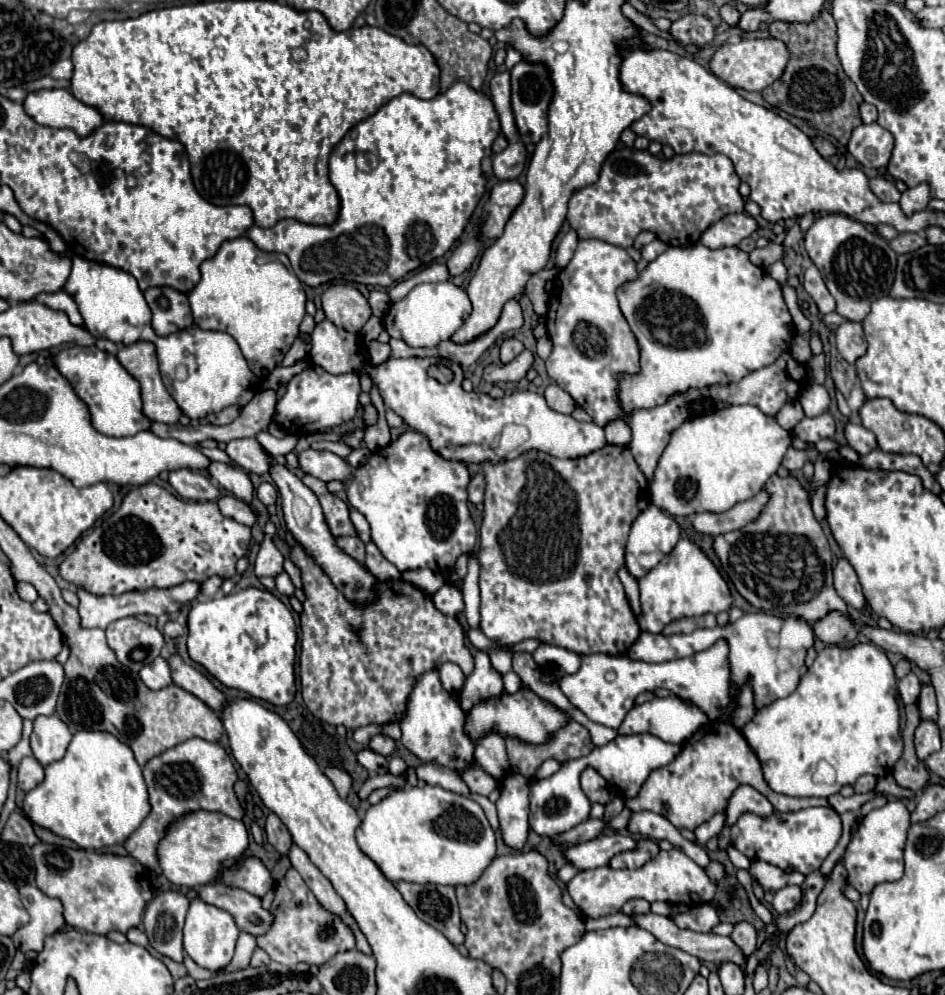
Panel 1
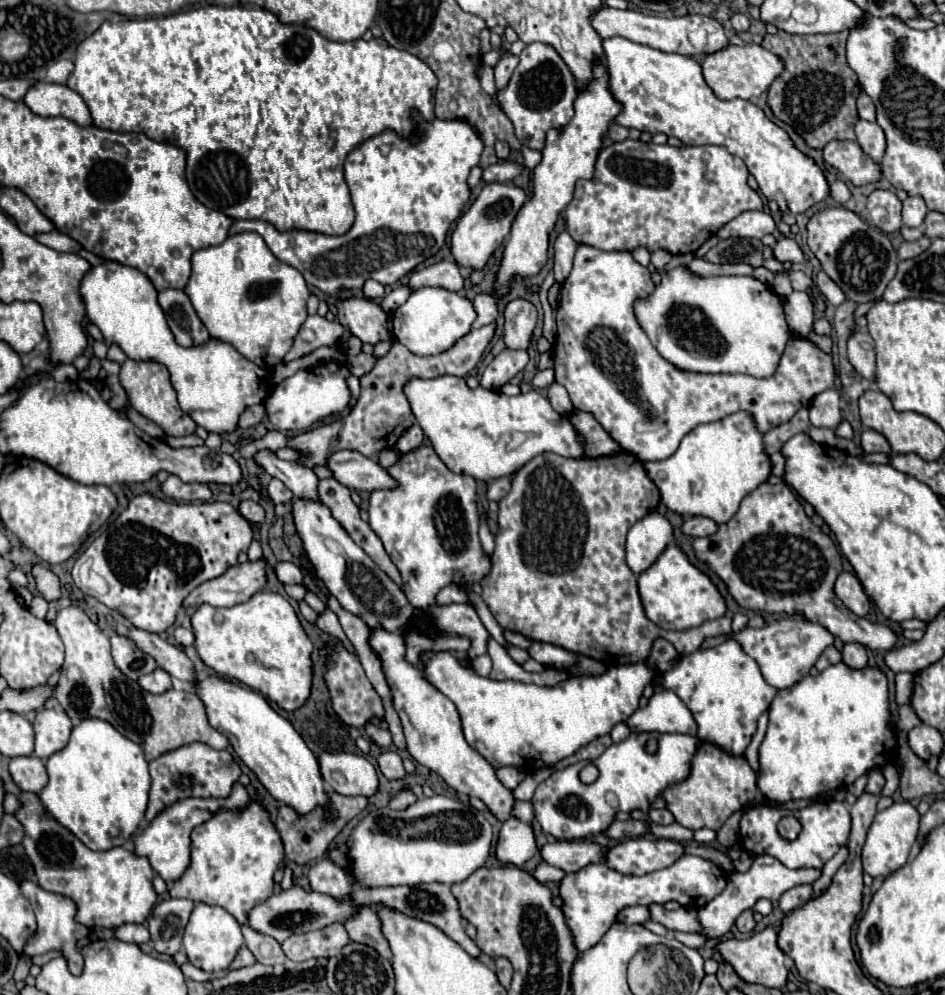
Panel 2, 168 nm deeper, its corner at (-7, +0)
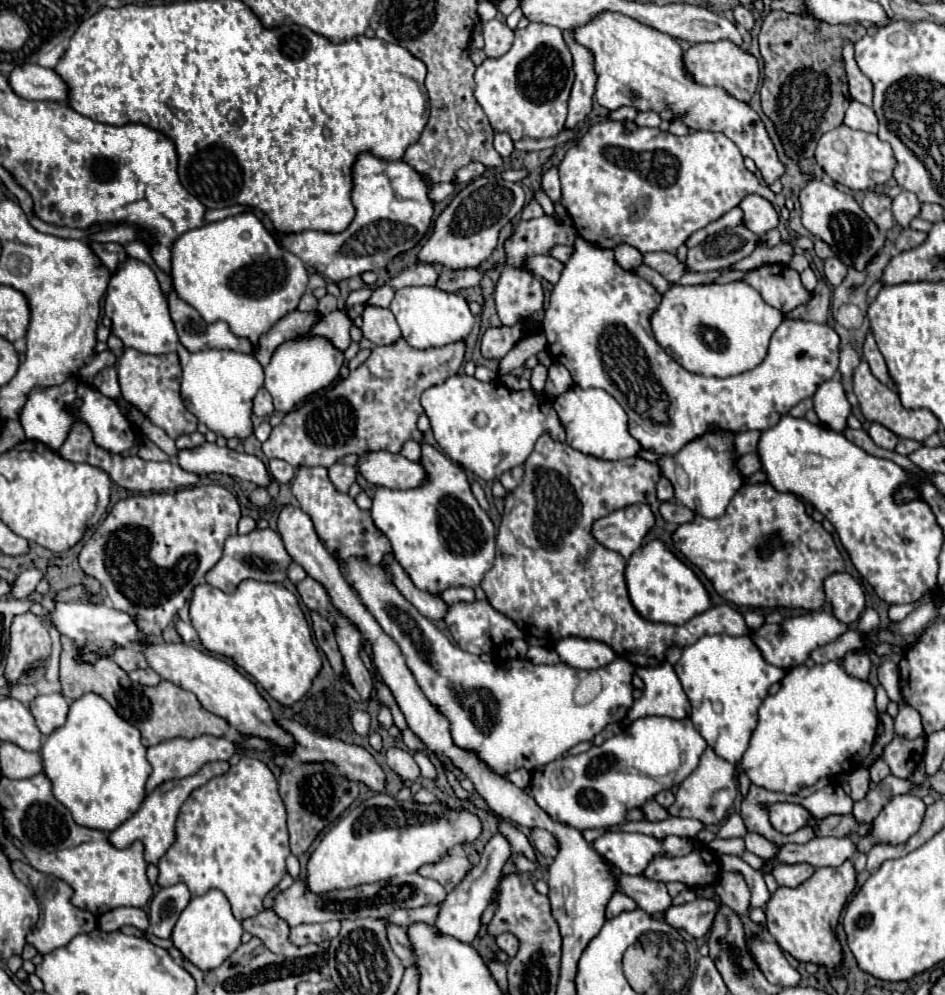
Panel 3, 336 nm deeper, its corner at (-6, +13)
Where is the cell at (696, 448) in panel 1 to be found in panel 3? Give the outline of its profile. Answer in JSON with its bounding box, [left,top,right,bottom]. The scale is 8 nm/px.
[640,431,742,519]

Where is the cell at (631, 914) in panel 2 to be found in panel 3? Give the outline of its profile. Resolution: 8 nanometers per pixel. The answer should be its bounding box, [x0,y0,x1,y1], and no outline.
[606,891,636,919]

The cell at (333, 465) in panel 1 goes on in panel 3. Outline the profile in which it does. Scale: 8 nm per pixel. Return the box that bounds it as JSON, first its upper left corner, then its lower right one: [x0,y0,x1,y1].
[358,451,426,489]

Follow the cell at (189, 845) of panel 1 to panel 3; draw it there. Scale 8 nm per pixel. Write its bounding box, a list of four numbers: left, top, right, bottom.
[108,761,228,863]

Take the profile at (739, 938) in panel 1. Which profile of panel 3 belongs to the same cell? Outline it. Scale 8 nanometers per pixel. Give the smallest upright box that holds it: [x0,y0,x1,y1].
[714,873,750,915]

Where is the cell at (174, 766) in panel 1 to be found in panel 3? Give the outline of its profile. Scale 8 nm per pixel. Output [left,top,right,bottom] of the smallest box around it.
[146,735,236,793]

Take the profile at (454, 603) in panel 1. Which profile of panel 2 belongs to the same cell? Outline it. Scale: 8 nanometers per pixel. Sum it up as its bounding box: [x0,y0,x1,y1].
[427,604,489,658]

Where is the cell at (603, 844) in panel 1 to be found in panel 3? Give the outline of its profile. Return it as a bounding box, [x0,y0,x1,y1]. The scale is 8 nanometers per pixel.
[530,829,558,859]

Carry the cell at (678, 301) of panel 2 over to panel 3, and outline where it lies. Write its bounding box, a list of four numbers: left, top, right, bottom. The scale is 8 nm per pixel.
[652,281,784,377]

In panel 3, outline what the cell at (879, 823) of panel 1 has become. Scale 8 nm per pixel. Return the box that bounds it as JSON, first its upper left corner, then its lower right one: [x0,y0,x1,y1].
[854,793,926,853]

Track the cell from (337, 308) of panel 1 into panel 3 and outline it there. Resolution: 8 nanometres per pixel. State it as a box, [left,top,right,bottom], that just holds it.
[362,307,402,345]

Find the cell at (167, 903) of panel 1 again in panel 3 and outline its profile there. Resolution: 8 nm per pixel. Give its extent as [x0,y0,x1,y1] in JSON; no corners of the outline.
[150,883,190,939]

